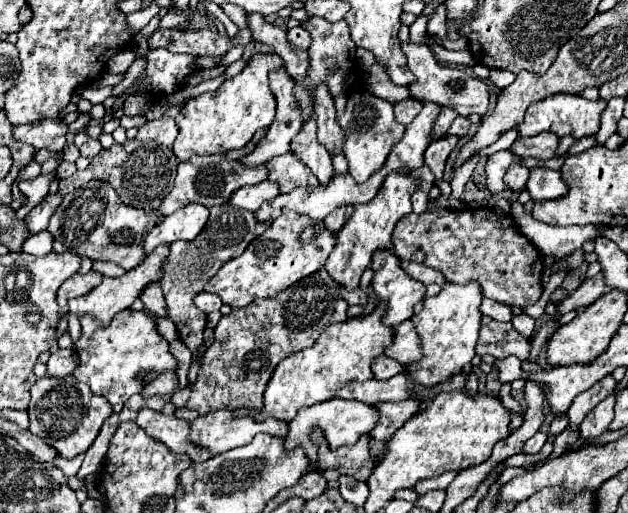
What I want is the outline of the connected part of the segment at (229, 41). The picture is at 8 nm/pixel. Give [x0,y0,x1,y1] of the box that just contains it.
[149,28,251,56]

